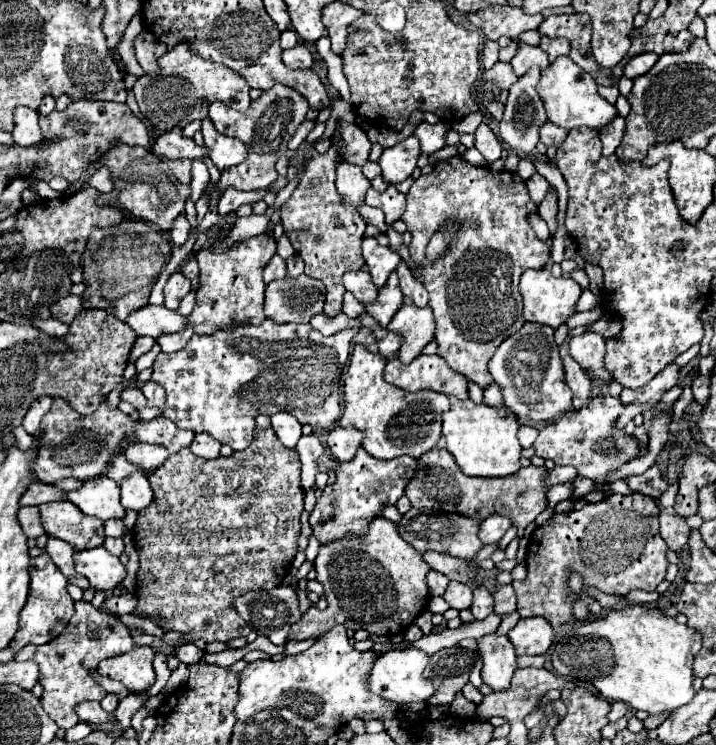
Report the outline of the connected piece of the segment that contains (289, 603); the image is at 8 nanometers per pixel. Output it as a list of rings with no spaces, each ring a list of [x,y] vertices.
[[[292,586],[246,592],[234,598],[234,608],[256,634],[268,636],[268,640],[278,646],[286,644],[290,626],[302,618]]]

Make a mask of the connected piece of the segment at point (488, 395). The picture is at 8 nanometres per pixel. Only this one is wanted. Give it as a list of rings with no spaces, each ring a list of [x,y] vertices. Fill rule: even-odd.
[[[492,384],[492,386],[488,386],[488,388],[484,390],[484,402],[486,402],[488,406],[496,408],[496,410],[506,410],[506,412],[508,412],[506,418],[518,420],[516,414],[512,414],[512,410],[508,410],[508,406],[504,406],[504,396],[500,394],[500,388],[498,388],[496,384]]]

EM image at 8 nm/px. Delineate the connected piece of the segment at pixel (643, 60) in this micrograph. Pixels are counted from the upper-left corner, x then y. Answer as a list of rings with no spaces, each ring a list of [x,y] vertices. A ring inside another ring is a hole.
[[[646,52],[646,54],[638,54],[636,58],[632,58],[626,66],[624,66],[624,76],[628,78],[638,78],[642,74],[646,74],[658,60],[658,54]]]

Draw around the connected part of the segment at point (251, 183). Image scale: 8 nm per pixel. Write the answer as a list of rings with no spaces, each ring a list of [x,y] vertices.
[[[274,84],[270,90],[262,92],[258,100],[252,100],[250,108],[246,112],[236,112],[230,106],[224,106],[222,102],[212,102],[210,106],[210,118],[220,134],[240,138],[244,146],[248,148],[248,158],[242,164],[236,164],[224,170],[220,176],[218,186],[224,190],[228,186],[236,186],[238,190],[258,190],[268,188],[278,178],[278,172],[274,168],[278,156],[282,156],[288,148],[286,144],[294,136],[298,124],[304,122],[308,112],[308,102],[304,96],[300,96],[296,90],[288,86]]]

